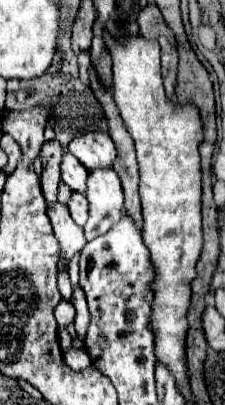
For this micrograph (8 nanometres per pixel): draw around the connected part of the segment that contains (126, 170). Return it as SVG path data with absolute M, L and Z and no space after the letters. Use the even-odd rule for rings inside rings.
M88 67L90 73L90 89L94 91L96 99L100 101L106 121L108 121L108 133L116 145L116 161L114 161L114 171L118 173L122 187L124 187L124 195L126 195L126 213L136 221L136 225L142 225L142 209L140 209L140 195L138 195L138 163L136 163L136 151L134 151L134 143L120 119L118 107L112 99L112 93L106 91L106 87L102 87L102 83L98 83L98 75L94 75L94 67Z

